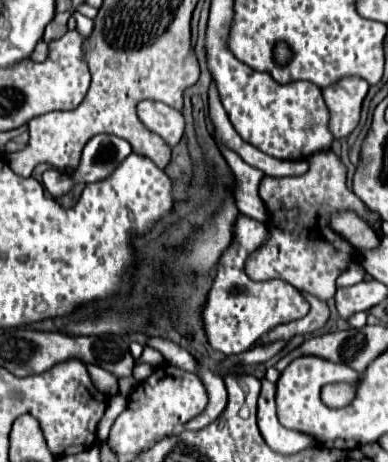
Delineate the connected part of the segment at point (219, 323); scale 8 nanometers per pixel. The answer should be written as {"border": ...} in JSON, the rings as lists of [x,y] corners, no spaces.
{"border":[[[240,214],[234,222],[232,234],[234,238],[220,256],[216,277],[212,282],[212,292],[208,296],[206,308],[202,310],[202,320],[210,346],[225,355],[236,355],[248,350],[274,326],[304,318],[310,310],[302,292],[296,290],[292,284],[284,280],[254,282],[244,274],[244,262],[248,254],[256,250],[266,236],[266,228],[262,222]]]}

